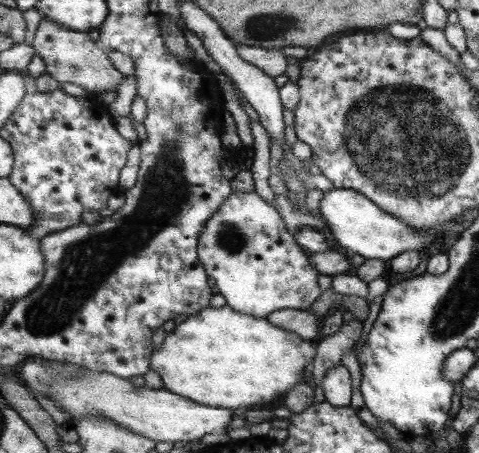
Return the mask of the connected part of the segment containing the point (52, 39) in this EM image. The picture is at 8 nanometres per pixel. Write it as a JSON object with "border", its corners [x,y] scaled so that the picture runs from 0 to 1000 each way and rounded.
{"border":[[[88,40],[69,88],[75,119],[92,135],[96,161],[129,183],[150,183],[169,190],[177,205],[203,212],[213,203],[242,201],[242,190],[255,179],[255,166],[236,148],[225,115],[194,95],[182,71],[150,68],[109,42]]]}

